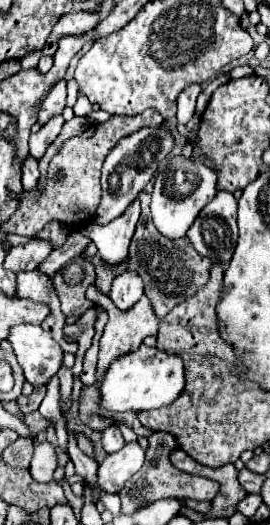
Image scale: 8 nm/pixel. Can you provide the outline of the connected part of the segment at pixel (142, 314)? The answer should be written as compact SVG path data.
M94 284L88 287L86 297L94 303L102 304L110 314L110 320L104 328L102 338L100 338L100 356L98 356L98 372L96 372L96 382L98 382L114 358L118 358L120 354L136 350L146 336L156 336L160 318L154 314L154 308L152 308L146 294L142 296L142 300L138 300L138 304L134 304L134 308L130 308L126 312L118 312L118 308L114 308L114 302L110 300L110 297L105 296Z

